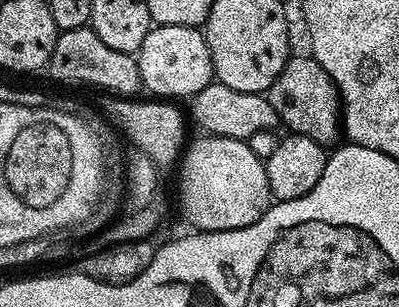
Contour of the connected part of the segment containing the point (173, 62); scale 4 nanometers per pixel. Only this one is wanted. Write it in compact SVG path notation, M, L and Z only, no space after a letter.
M151 26L148 37L144 37L144 45L140 45L136 53L136 58L142 87L150 90L147 92L154 97L169 97L174 101L181 100L181 95L192 97L214 79L214 66L205 34L196 27Z

